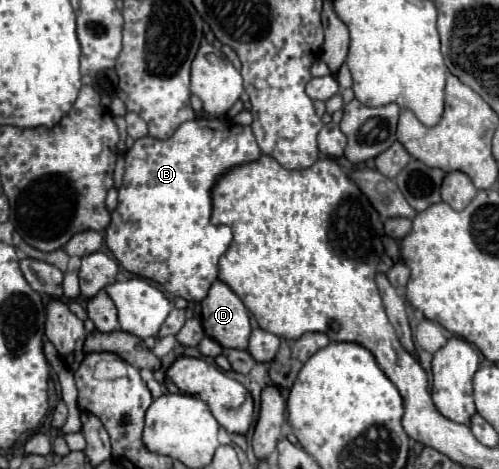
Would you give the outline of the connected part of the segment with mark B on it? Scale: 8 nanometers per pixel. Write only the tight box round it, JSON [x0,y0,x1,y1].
[105,117,261,303]

